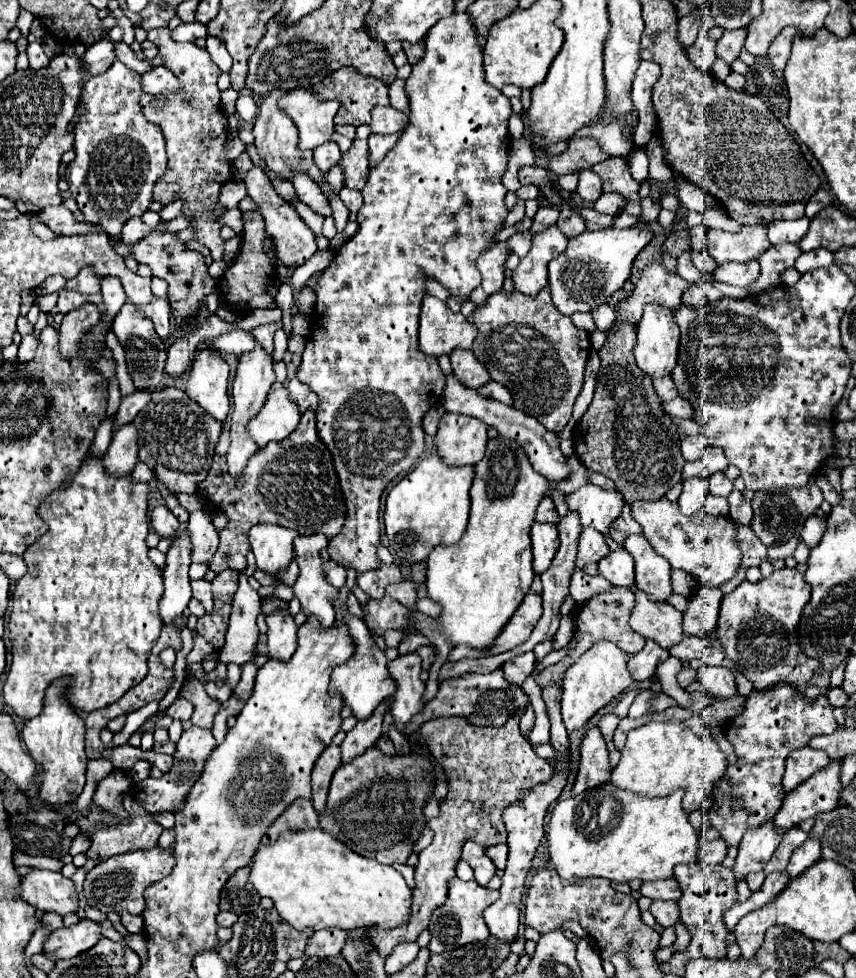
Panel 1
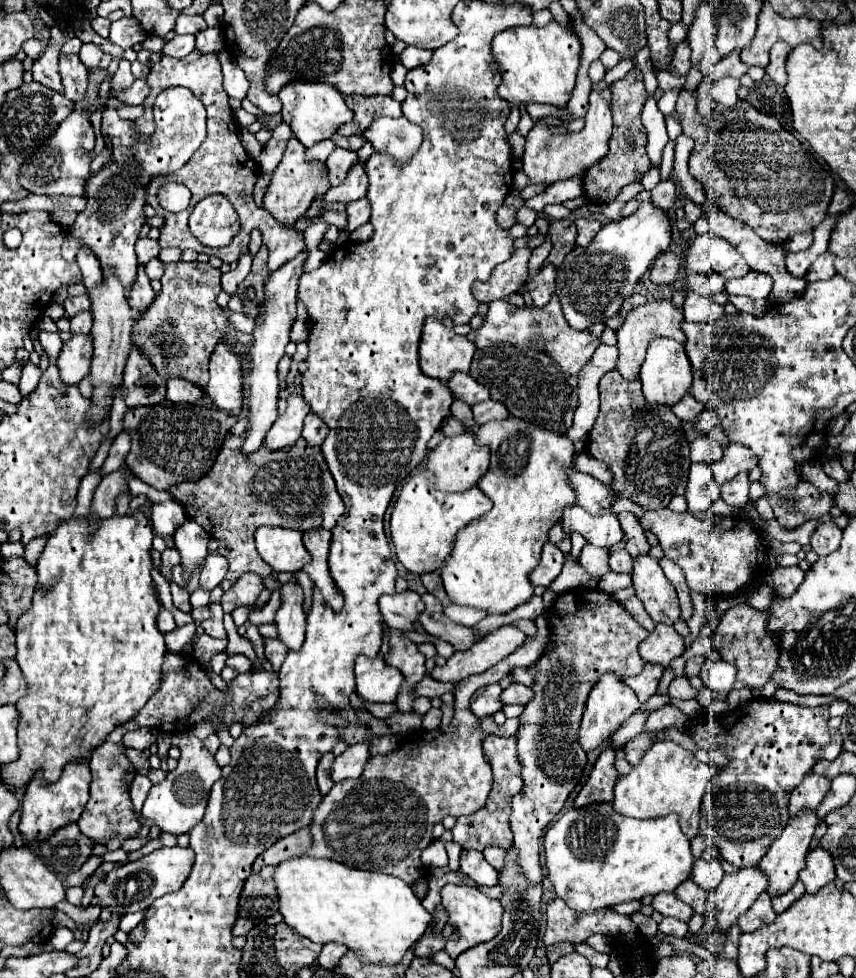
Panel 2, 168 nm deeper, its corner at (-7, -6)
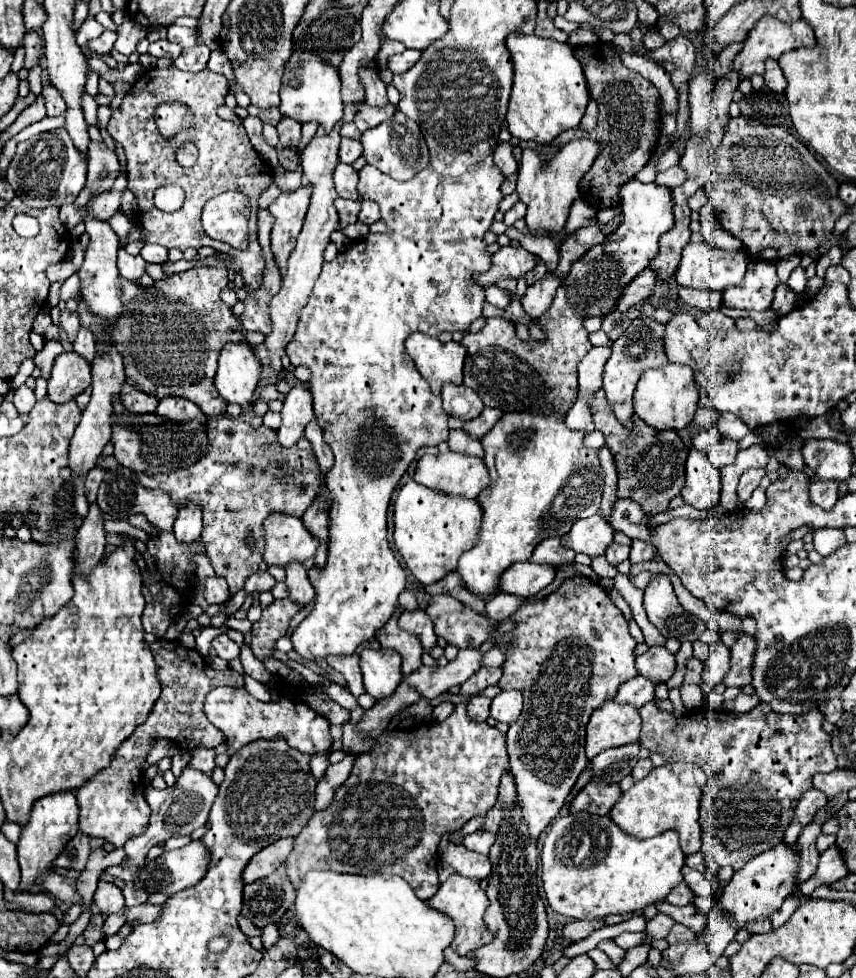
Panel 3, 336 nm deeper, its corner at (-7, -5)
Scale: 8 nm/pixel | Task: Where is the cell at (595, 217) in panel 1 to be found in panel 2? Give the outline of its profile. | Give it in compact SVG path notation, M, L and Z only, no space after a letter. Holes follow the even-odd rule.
M577 219L575 225L577 225L575 247L577 247L577 245L579 245L579 247L583 247L583 245L587 247L587 245L593 241L593 237L599 233L599 229L603 227L601 221L597 221L597 219Z

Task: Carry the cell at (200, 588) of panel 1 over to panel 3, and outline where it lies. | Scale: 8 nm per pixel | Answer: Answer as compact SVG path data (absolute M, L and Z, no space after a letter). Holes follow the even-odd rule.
M219 634L217 638L213 638L211 646L217 650L217 656L223 660L239 658L239 646L227 634Z

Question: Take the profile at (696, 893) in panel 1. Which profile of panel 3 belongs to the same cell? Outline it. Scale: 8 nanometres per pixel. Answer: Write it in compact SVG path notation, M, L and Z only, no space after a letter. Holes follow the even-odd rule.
M681 882L681 884L677 884L677 886L667 894L665 900L671 902L671 904L675 904L675 906L687 906L687 904L693 904L695 894L689 890L689 886L687 886L685 882Z

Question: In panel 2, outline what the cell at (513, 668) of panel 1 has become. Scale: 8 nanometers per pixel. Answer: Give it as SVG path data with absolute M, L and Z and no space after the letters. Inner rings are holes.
M511 683L503 693L501 693L501 701L503 705L527 705L533 697L531 687L519 685L519 683Z

